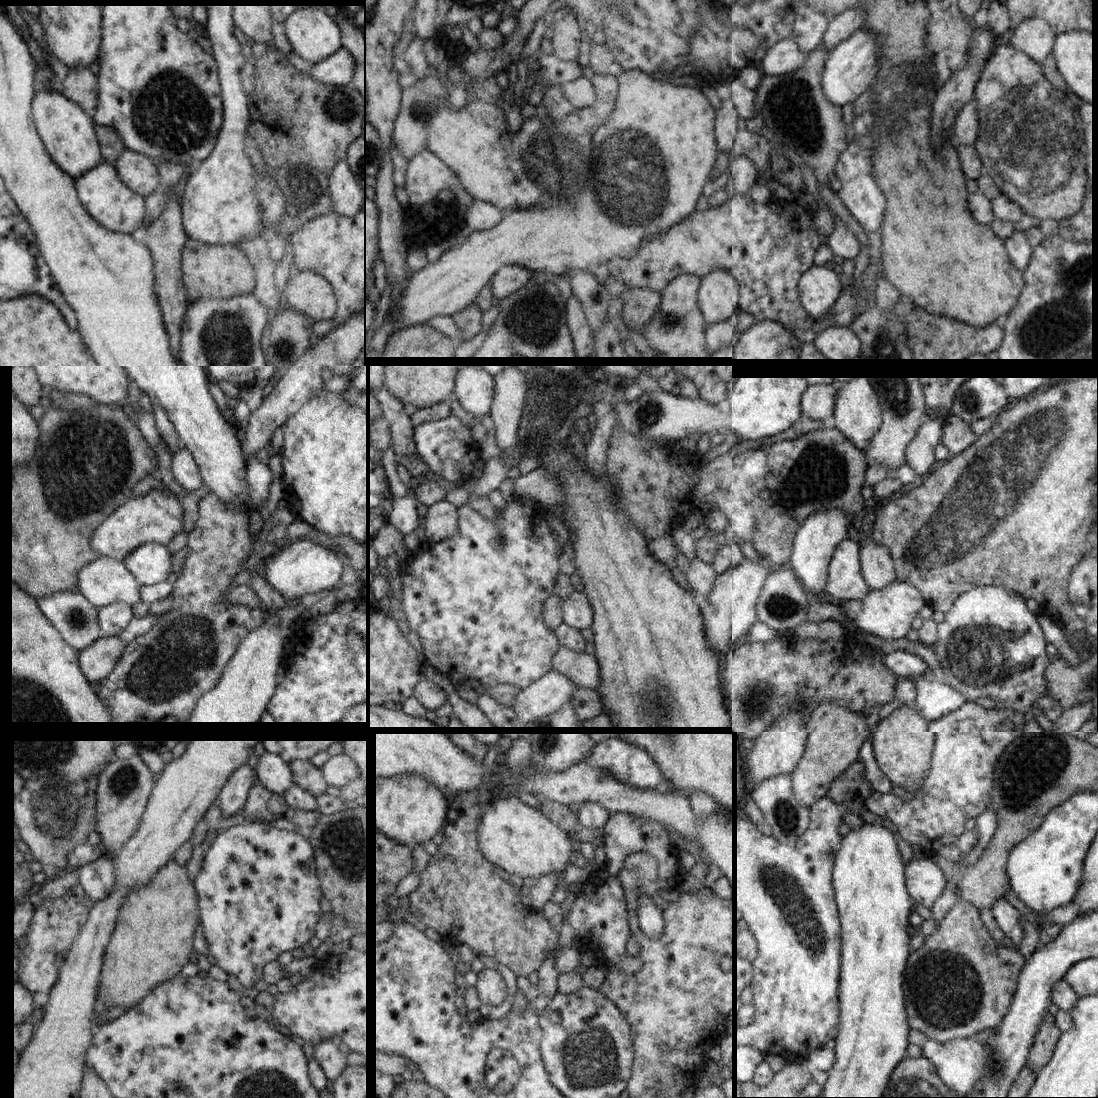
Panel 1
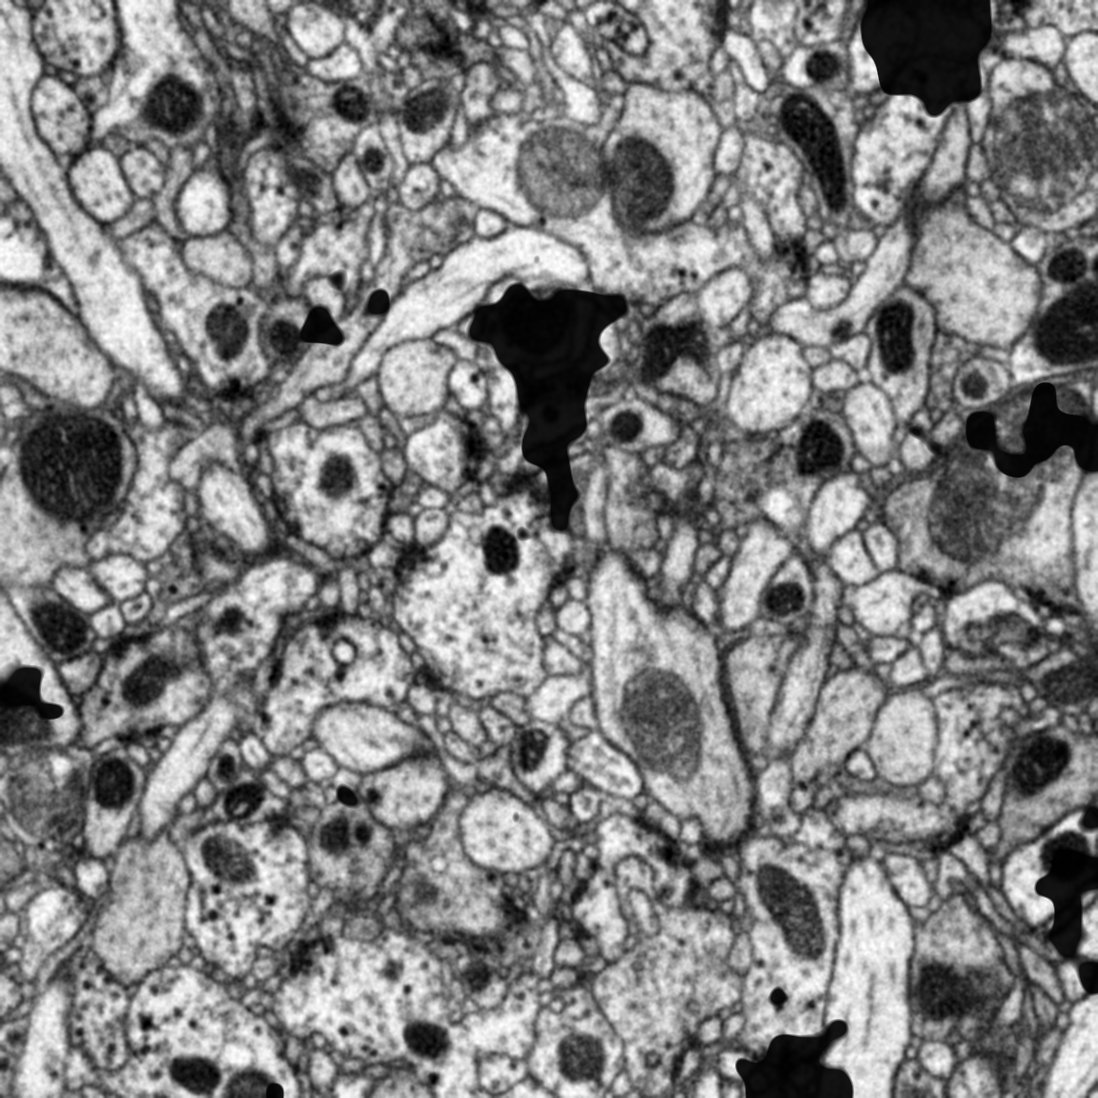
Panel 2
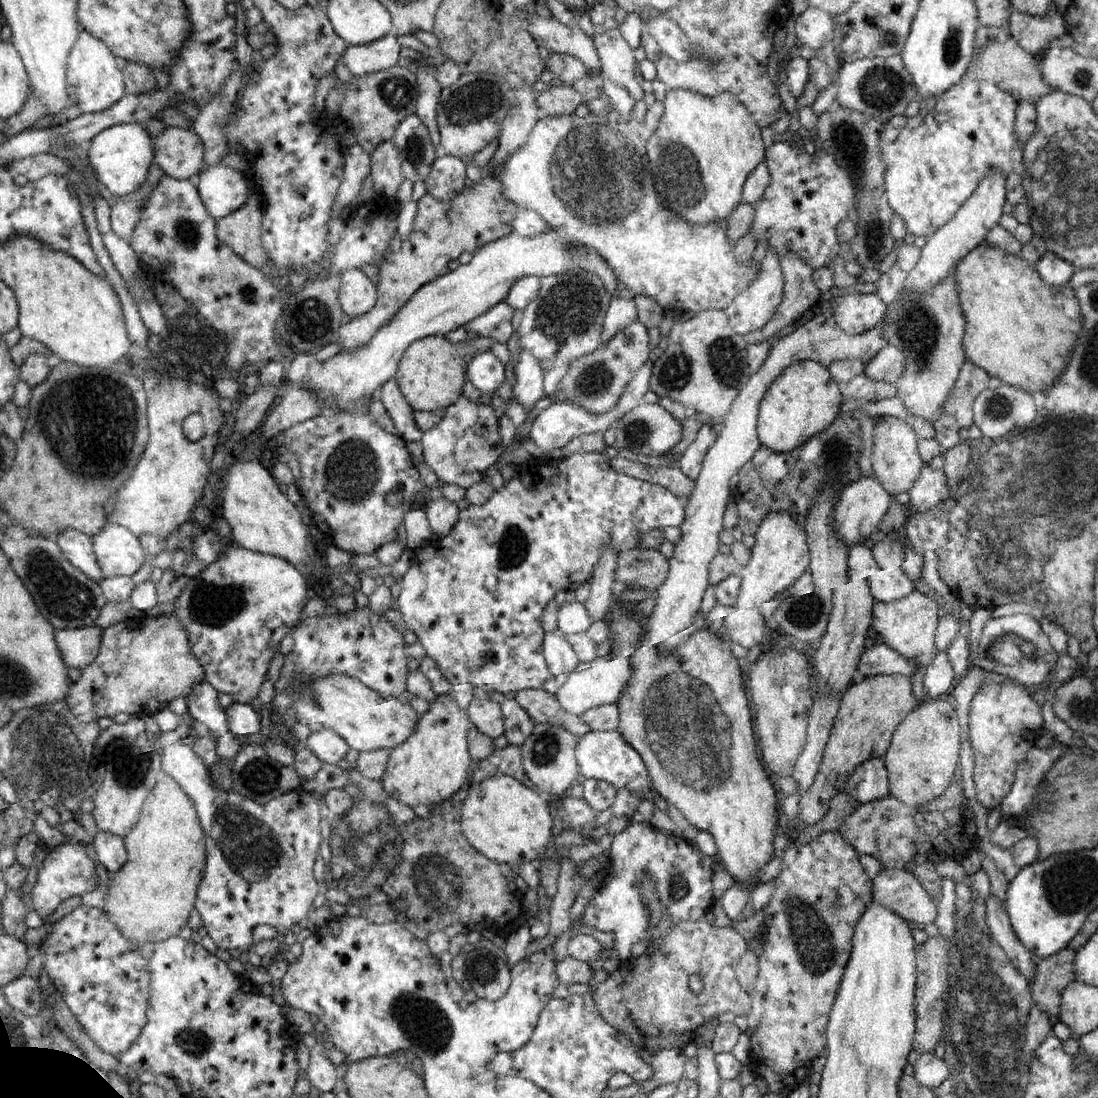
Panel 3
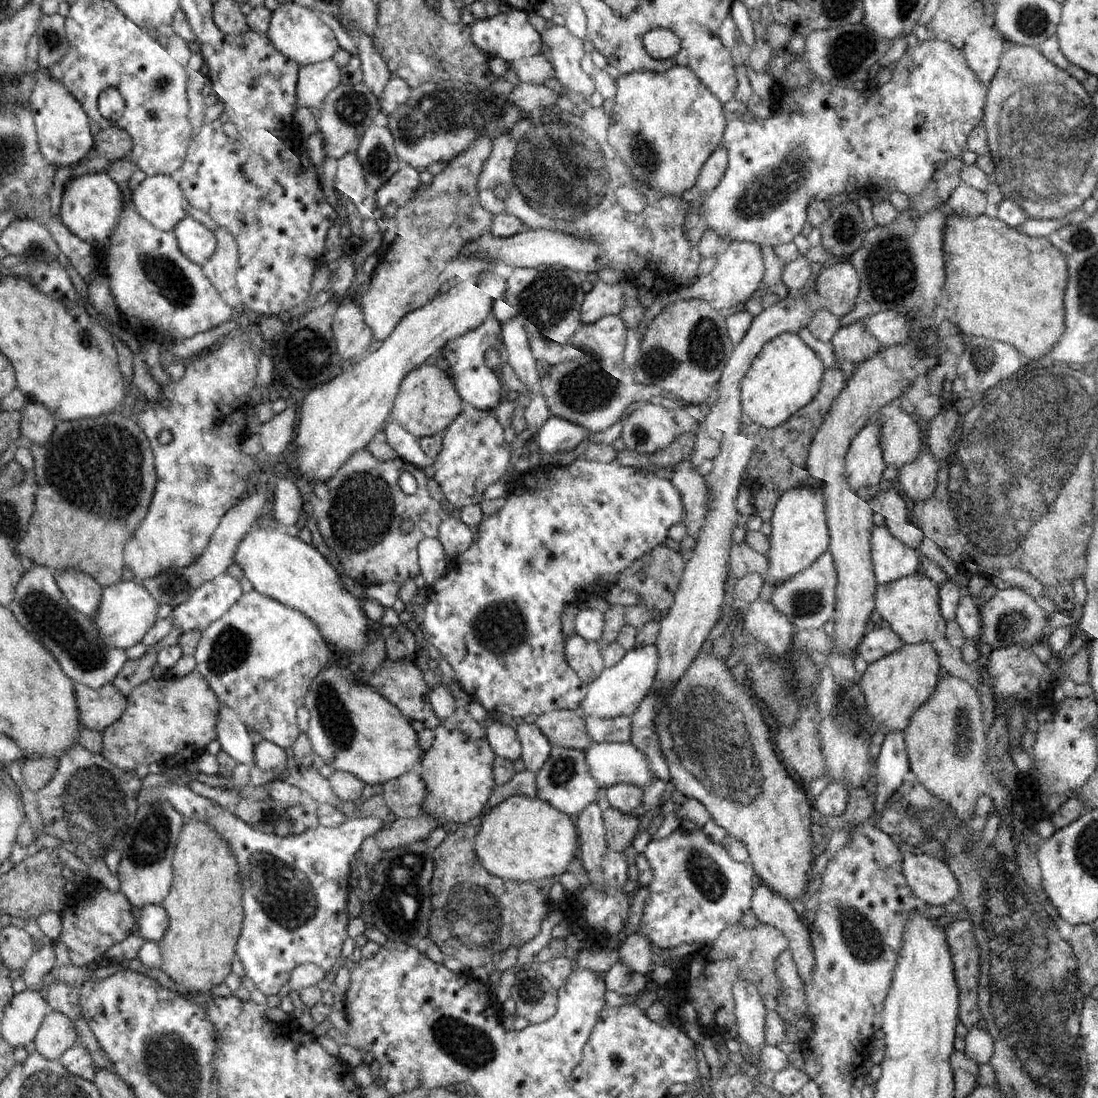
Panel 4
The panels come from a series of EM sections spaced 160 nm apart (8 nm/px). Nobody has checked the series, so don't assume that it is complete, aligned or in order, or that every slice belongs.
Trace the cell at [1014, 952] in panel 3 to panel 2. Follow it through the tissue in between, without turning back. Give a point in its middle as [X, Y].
[1038, 971]

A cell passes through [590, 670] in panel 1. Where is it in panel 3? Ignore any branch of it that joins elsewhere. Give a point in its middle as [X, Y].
[561, 657]

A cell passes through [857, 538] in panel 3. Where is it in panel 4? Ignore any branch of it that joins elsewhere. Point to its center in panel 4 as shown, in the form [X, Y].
[865, 463]

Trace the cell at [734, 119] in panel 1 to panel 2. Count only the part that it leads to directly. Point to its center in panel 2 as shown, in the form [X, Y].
[728, 156]

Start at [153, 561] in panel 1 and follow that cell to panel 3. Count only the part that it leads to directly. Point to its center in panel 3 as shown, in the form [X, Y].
[121, 554]

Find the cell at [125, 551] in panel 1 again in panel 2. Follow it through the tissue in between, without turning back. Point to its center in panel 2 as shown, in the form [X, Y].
[155, 512]

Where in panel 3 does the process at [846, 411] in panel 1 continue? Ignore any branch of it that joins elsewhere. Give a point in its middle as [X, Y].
[897, 463]

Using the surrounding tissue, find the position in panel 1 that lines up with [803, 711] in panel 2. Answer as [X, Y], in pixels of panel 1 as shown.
[802, 722]

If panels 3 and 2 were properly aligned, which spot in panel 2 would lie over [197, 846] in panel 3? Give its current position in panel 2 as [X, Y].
[186, 873]

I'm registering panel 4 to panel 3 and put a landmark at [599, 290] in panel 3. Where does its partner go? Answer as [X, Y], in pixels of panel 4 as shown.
[571, 284]

